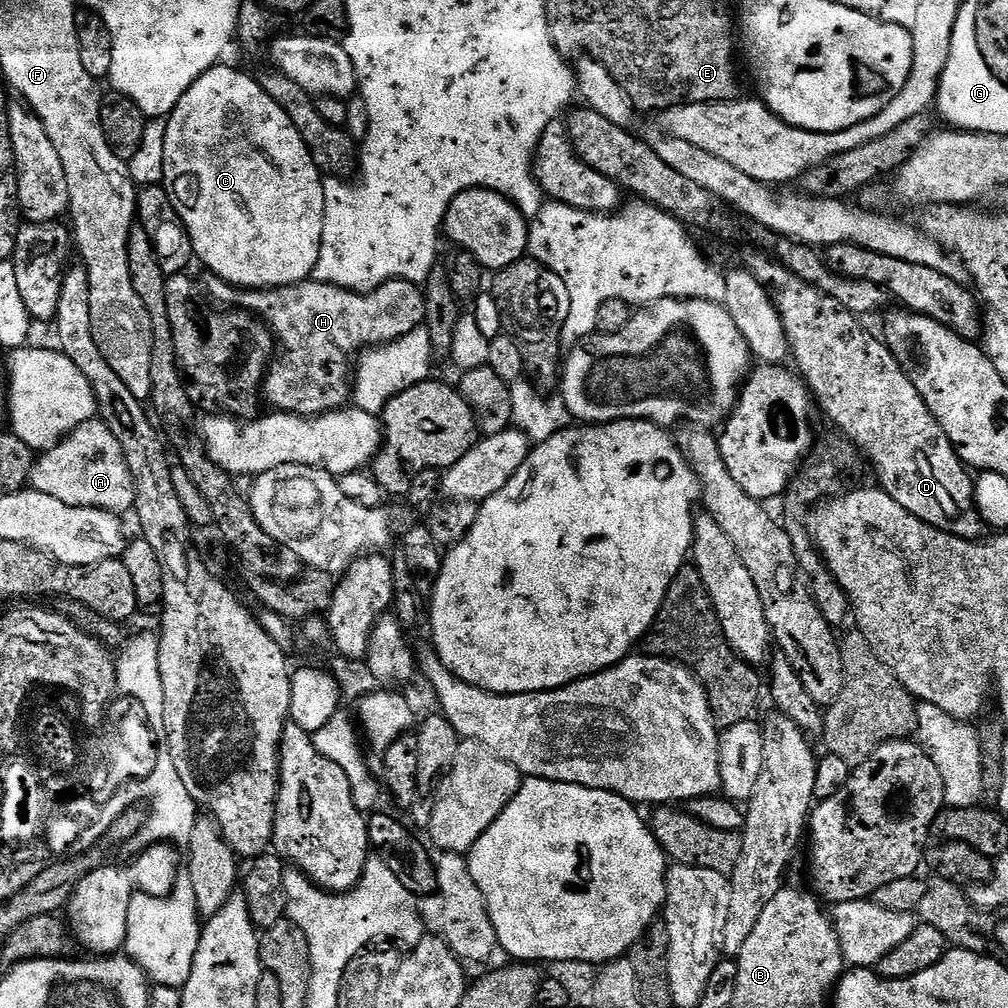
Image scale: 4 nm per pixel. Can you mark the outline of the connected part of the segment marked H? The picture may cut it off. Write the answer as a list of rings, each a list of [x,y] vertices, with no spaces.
[[[205,271],[203,275],[202,287],[213,304],[247,310],[271,328],[278,351],[264,374],[262,396],[268,399],[269,409],[290,412],[293,416],[323,416],[325,412],[335,412],[345,407],[352,398],[354,368],[350,361],[353,357],[361,350],[388,344],[391,340],[410,334],[415,328],[421,327],[426,318],[425,289],[408,280],[388,280],[368,290],[372,292],[360,293],[339,288],[336,284],[323,284],[317,278],[309,278],[301,284],[291,284],[285,288],[249,290],[236,288],[210,271]]]

